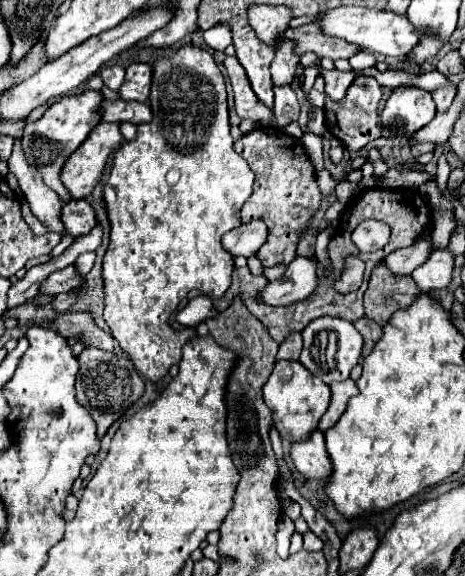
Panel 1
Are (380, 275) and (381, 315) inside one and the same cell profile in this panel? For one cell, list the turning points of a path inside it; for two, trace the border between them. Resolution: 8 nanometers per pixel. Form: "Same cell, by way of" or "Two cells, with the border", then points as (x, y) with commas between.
Same cell, by way of (379, 295)

